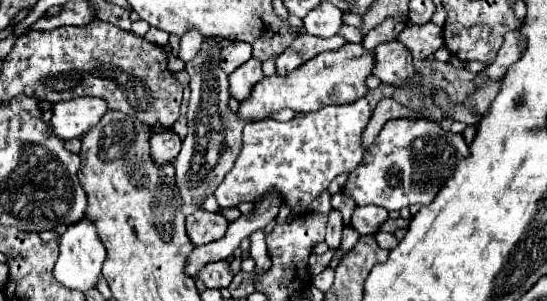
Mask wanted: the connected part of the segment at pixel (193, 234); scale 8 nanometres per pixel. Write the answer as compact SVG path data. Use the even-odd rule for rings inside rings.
M195 211L187 217L187 237L193 245L205 245L223 237L227 225L229 221L221 213Z

